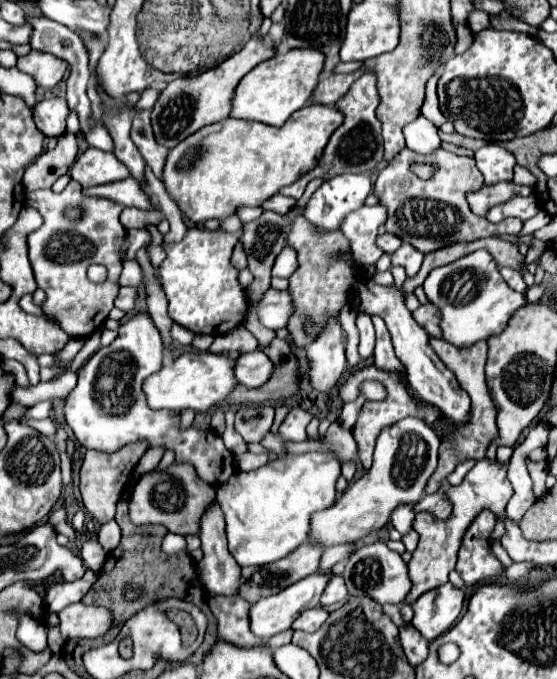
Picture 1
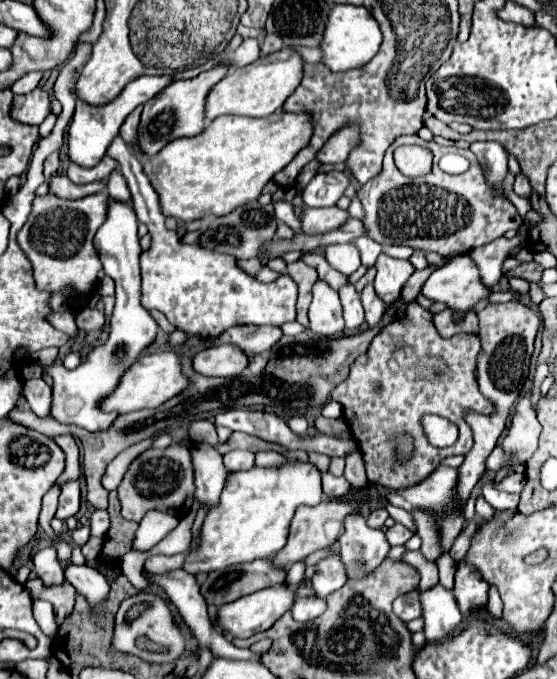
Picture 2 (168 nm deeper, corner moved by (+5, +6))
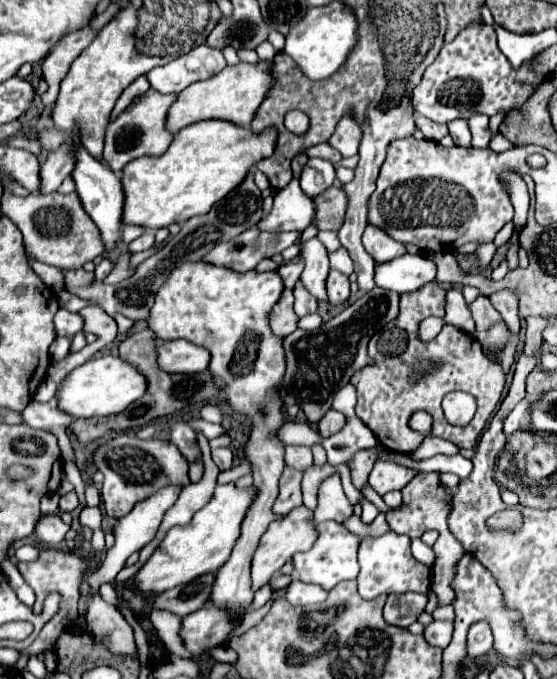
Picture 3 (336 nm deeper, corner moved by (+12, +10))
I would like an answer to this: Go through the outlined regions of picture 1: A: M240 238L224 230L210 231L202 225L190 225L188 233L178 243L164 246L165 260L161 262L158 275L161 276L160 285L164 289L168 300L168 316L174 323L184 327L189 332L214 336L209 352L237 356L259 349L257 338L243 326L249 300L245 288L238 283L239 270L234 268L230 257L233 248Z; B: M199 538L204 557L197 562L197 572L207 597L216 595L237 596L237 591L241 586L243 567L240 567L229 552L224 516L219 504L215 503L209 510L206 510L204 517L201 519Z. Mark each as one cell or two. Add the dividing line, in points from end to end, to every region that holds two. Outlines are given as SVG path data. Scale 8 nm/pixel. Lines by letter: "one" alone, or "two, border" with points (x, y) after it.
A: two, border (242, 325), (233, 327), (215, 337)
B: one

